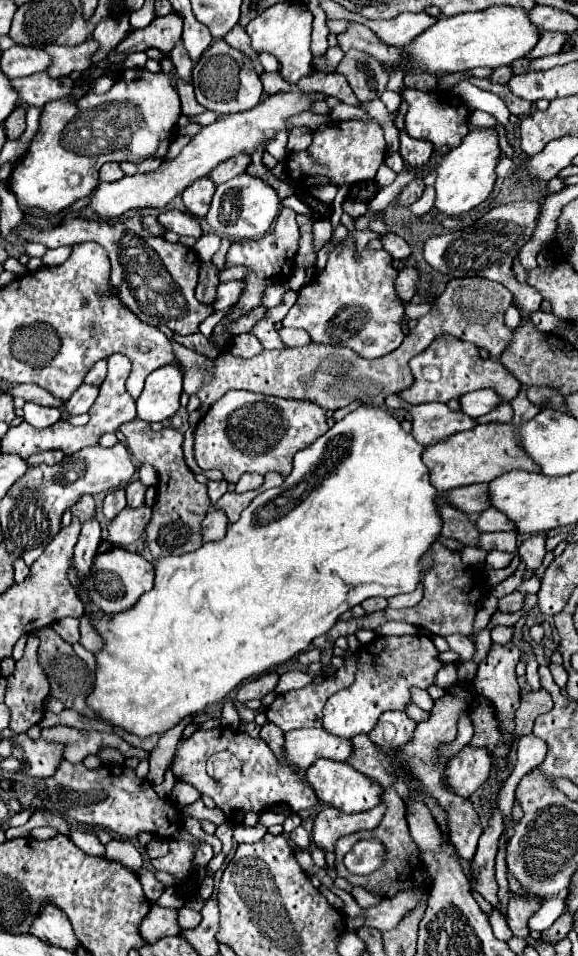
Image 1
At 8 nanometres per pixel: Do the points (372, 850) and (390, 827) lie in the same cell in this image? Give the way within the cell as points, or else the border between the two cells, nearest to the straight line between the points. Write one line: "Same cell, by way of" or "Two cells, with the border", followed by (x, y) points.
Two cells, with the border (359, 875), (373, 873), (383, 865), (383, 845), (377, 839), (361, 840), (351, 848), (350, 852), (347, 852), (346, 856)

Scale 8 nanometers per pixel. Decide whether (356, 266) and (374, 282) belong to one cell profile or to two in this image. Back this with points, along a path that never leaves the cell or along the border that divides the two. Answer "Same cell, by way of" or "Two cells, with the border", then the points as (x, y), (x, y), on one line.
Same cell, by way of (371, 268)

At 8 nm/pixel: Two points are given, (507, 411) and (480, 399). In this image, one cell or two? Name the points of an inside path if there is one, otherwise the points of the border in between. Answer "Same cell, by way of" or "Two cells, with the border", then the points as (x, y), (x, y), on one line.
Two cells, with the border (476, 419), (479, 419), (481, 416), (484, 416), (485, 414), (491, 412), (491, 410), (497, 408), (497, 406), (500, 406), (502, 404), (502, 401)

